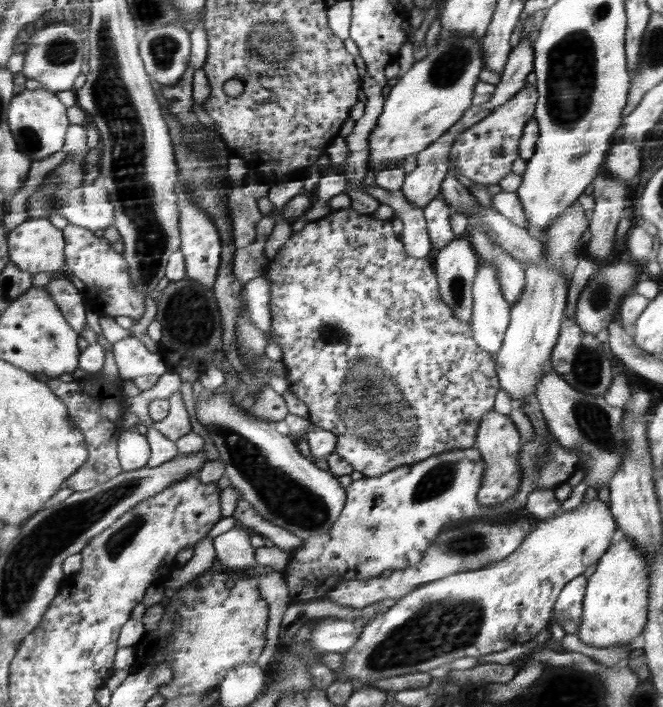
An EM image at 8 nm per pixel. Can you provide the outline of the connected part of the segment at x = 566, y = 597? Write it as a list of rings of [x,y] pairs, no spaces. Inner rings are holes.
[[[585,575],[573,578],[562,592],[555,606],[555,622],[560,624],[567,634],[576,634],[583,613],[583,598],[588,579]]]

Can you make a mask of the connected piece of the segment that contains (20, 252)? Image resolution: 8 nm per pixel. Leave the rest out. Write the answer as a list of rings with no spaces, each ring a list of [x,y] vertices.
[[[34,218],[15,228],[9,235],[9,245],[12,260],[24,272],[40,274],[66,268],[65,245],[67,240],[64,230],[50,223],[49,218]]]

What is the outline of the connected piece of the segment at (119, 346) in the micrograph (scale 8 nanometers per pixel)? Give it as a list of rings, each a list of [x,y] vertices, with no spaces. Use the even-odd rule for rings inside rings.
[[[126,337],[112,345],[112,351],[121,378],[138,378],[147,374],[166,375],[165,360],[150,352],[136,337]]]

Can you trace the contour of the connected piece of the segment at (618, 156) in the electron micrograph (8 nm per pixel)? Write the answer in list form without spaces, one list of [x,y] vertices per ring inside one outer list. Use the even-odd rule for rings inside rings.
[[[622,140],[609,149],[609,156],[604,161],[607,174],[628,182],[640,172],[640,148]]]

